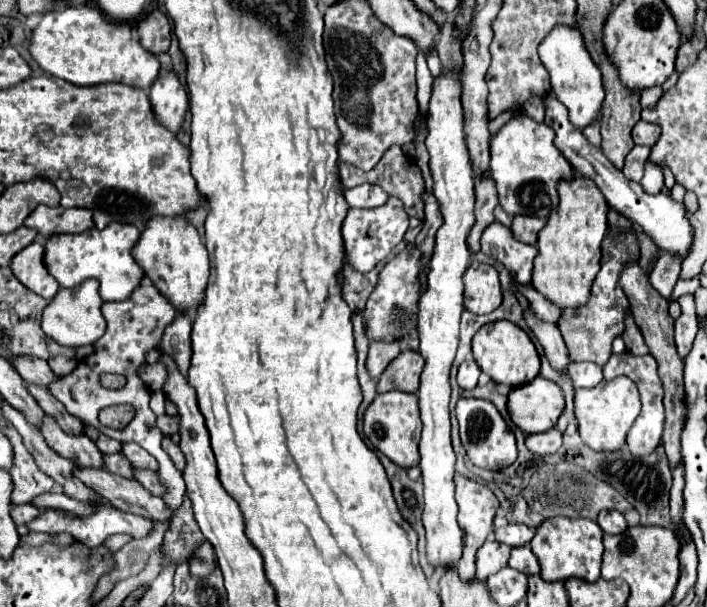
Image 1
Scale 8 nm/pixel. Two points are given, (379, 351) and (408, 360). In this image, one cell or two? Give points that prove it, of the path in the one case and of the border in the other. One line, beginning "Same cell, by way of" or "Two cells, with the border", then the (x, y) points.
Two cells, with the border (376, 382), (379, 381), (380, 376), (390, 365), (390, 362), (393, 362), (394, 358), (397, 358), (405, 347)

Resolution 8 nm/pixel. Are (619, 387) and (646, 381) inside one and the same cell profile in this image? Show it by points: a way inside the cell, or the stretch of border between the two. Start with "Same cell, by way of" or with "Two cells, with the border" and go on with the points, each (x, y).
Two cells, with the border (603, 379), (612, 381), (614, 378), (627, 376), (636, 383), (640, 391), (641, 412), (628, 432), (626, 448)

